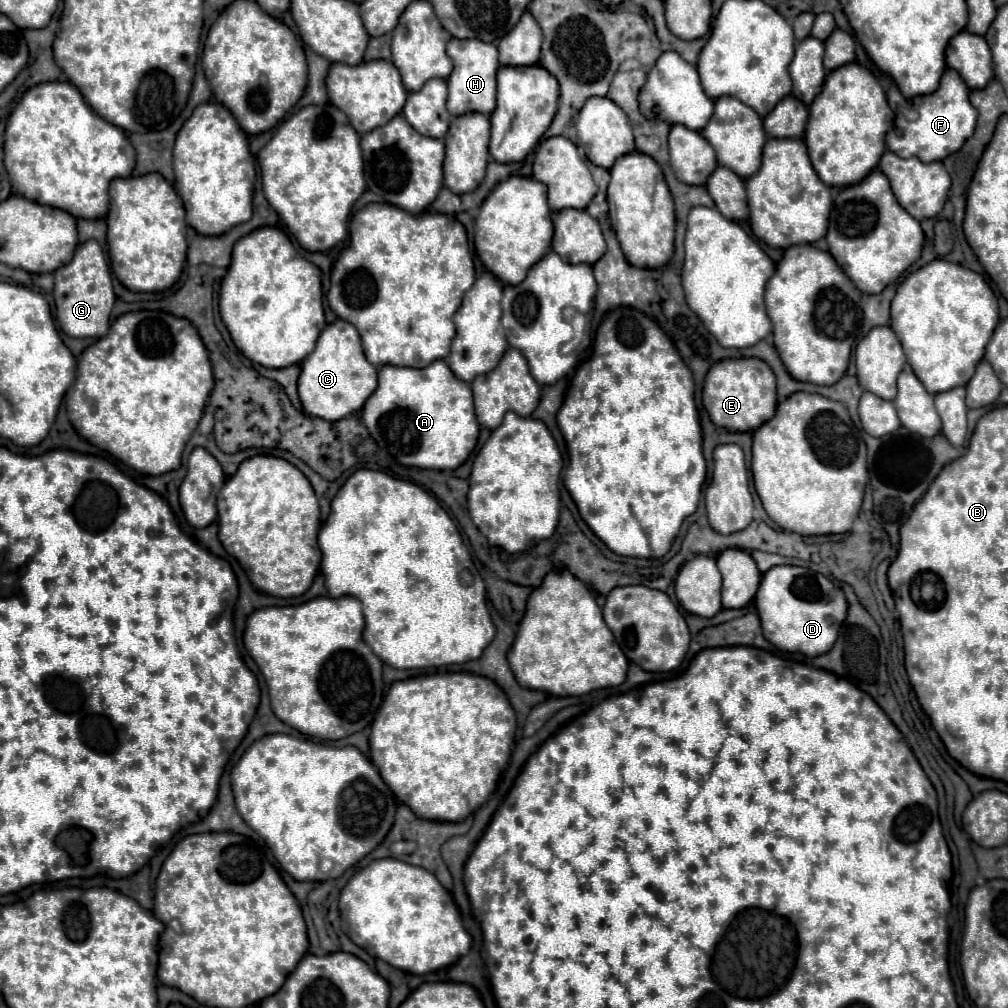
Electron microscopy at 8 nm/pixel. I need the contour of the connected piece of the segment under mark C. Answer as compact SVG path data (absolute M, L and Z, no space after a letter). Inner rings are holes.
M336 319L324 327L320 339L316 341L316 349L302 361L300 367L302 373L298 379L298 395L304 411L312 417L328 421L340 421L362 409L378 383L376 367L366 361L356 327L352 327L352 323L344 323L342 319Z

